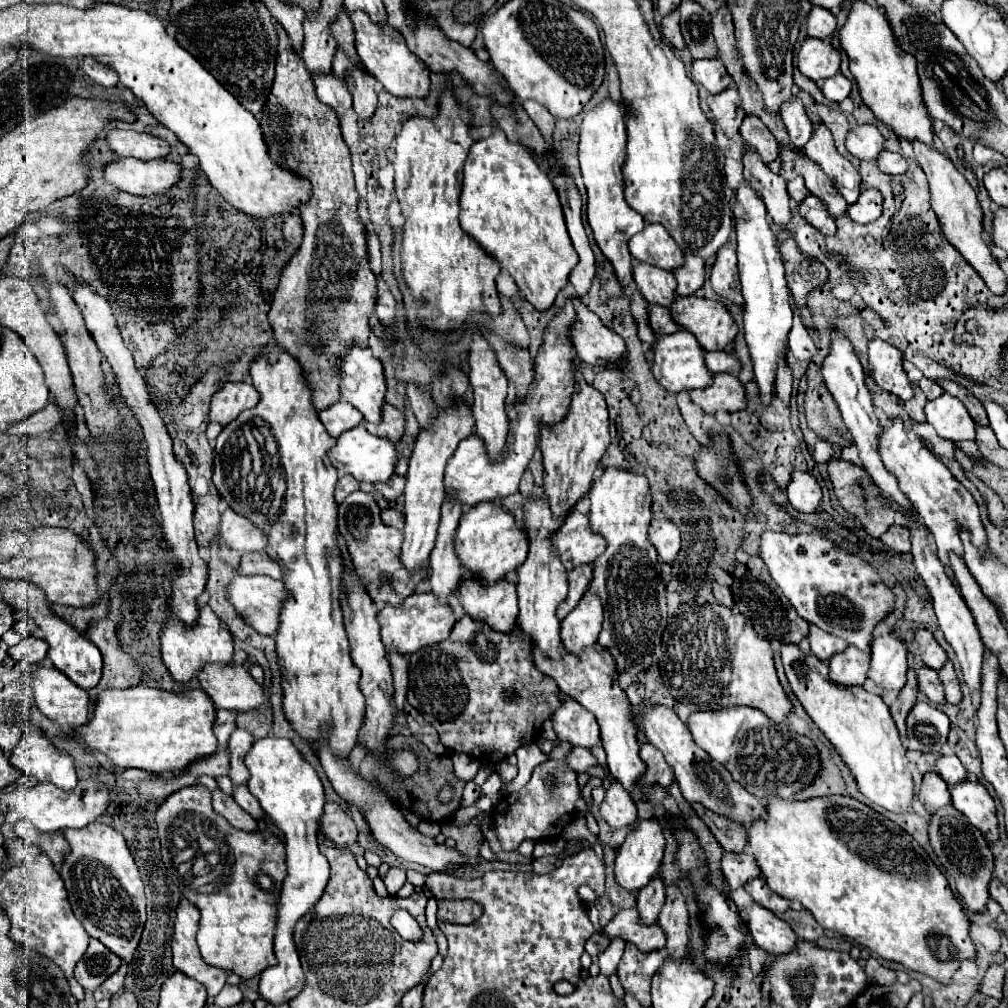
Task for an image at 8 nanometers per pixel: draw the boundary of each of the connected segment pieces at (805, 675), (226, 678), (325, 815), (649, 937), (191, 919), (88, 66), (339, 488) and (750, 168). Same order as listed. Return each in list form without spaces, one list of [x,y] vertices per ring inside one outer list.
[[[782,644],[780,656],[796,698],[848,764],[862,788],[860,792],[890,812],[910,812],[914,780],[908,770],[906,748],[900,742],[896,724],[882,698],[860,686],[834,684],[828,678],[828,666],[814,654],[804,654],[796,644]]]
[[[206,664],[198,674],[202,690],[214,700],[216,708],[246,712],[264,702],[260,684],[242,666]]]
[[[336,802],[324,804],[324,812],[320,816],[320,832],[336,846],[348,846],[358,840],[358,830],[354,820]]]
[[[636,908],[630,910],[620,910],[606,928],[602,928],[604,934],[608,934],[610,938],[620,936],[624,942],[632,942],[636,944],[642,952],[650,952],[650,950],[664,950],[664,930],[660,928],[660,924],[652,924],[646,926],[640,920],[640,914],[636,912]]]
[[[182,898],[176,908],[176,922],[174,922],[174,936],[172,936],[174,968],[204,984],[208,996],[214,998],[224,988],[228,972],[210,966],[202,960],[200,950],[196,946],[198,918],[200,918],[198,908],[192,906],[190,900]]]
[[[92,56],[82,58],[82,70],[84,70],[96,84],[100,84],[100,86],[112,88],[112,86],[118,84],[116,72],[114,72],[112,68],[108,68],[108,66],[104,66],[104,64],[92,60]]]
[[[340,476],[338,484],[336,484],[336,502],[342,504],[344,498],[352,492],[360,490],[360,482],[358,480],[352,480],[352,476]]]
[[[746,144],[742,152],[742,162],[744,162],[744,178],[752,184],[752,190],[756,190],[756,194],[762,196],[774,224],[786,228],[790,222],[790,196],[786,190],[786,180],[774,174],[768,168],[768,164],[760,160],[758,152],[748,148]]]

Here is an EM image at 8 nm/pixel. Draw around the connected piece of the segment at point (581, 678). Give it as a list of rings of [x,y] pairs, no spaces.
[[[532,644],[532,654],[534,654],[532,660],[534,660],[536,668],[540,668],[540,672],[554,678],[564,696],[574,698],[576,702],[580,702],[586,710],[590,710],[596,716],[596,722],[600,726],[602,746],[608,756],[606,762],[608,762],[610,776],[614,780],[618,780],[626,790],[632,792],[632,788],[636,786],[640,776],[646,772],[646,764],[642,764],[642,760],[638,756],[640,746],[636,740],[636,728],[632,728],[632,724],[628,724],[628,708],[632,708],[630,700],[628,700],[626,692],[620,688],[620,684],[616,684],[616,670],[612,668],[612,658],[608,656],[608,652],[604,652],[604,648],[600,648],[600,644],[592,644],[592,648],[586,648],[584,652],[580,652],[580,656],[562,648],[560,660],[548,660],[540,652],[540,648],[536,648],[536,644]]]

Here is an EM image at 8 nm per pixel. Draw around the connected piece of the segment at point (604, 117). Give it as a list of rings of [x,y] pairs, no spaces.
[[[610,98],[604,100],[598,108],[586,114],[578,146],[580,168],[588,190],[588,206],[586,206],[588,224],[592,228],[598,248],[610,260],[616,278],[620,278],[624,288],[628,288],[628,284],[632,282],[632,264],[634,264],[634,258],[628,250],[628,240],[644,230],[644,218],[624,200],[624,176],[620,168],[624,166],[626,160],[626,112],[628,108],[624,104],[620,102],[616,104]]]

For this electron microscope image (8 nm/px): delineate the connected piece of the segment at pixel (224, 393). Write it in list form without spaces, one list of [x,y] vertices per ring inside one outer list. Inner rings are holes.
[[[228,382],[214,396],[210,404],[210,420],[218,420],[222,426],[232,422],[242,410],[256,406],[260,394],[248,382]]]

